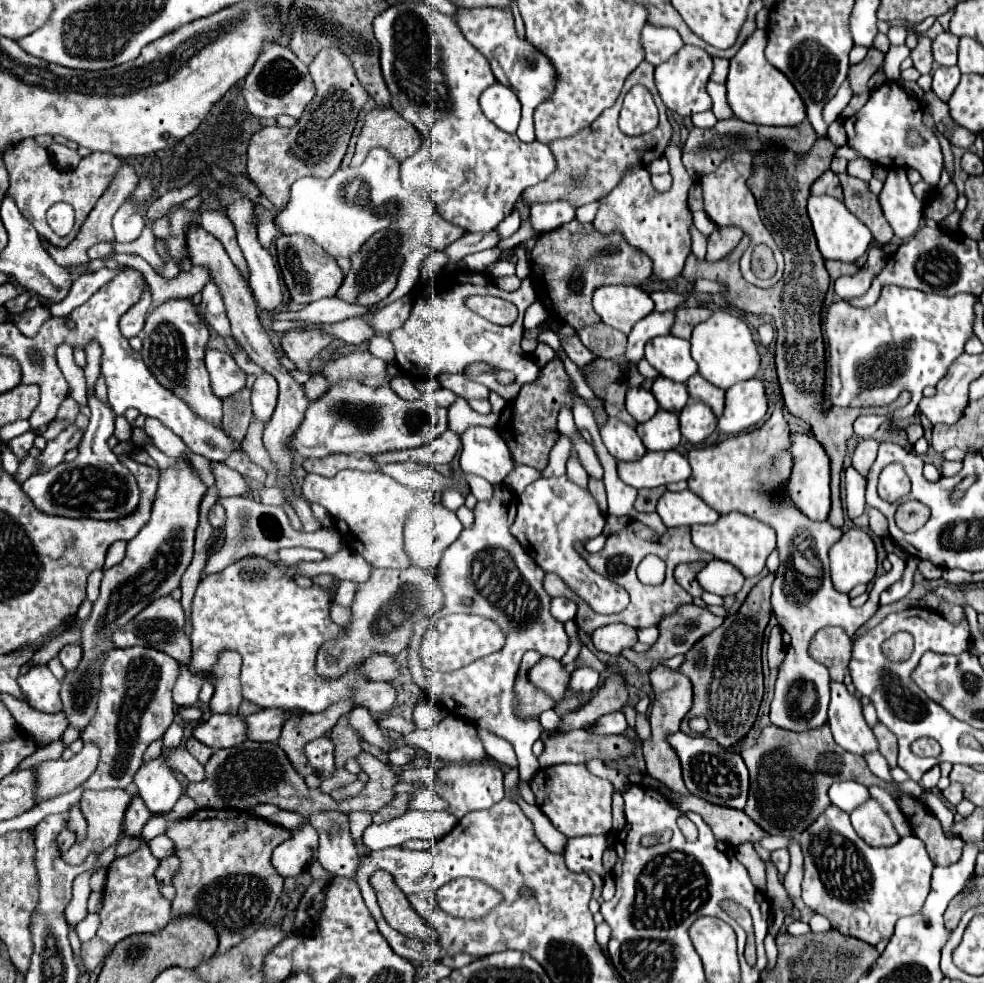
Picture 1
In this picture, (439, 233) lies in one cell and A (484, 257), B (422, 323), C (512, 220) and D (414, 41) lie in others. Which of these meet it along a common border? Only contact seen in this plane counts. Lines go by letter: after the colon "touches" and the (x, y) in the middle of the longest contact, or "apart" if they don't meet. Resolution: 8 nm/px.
A: apart
B: apart
C: apart
D: touches (453, 222)

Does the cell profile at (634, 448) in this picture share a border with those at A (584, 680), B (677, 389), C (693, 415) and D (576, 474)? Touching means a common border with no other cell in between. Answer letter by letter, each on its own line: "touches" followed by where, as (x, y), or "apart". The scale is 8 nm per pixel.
A: apart
B: apart
C: apart
D: apart

